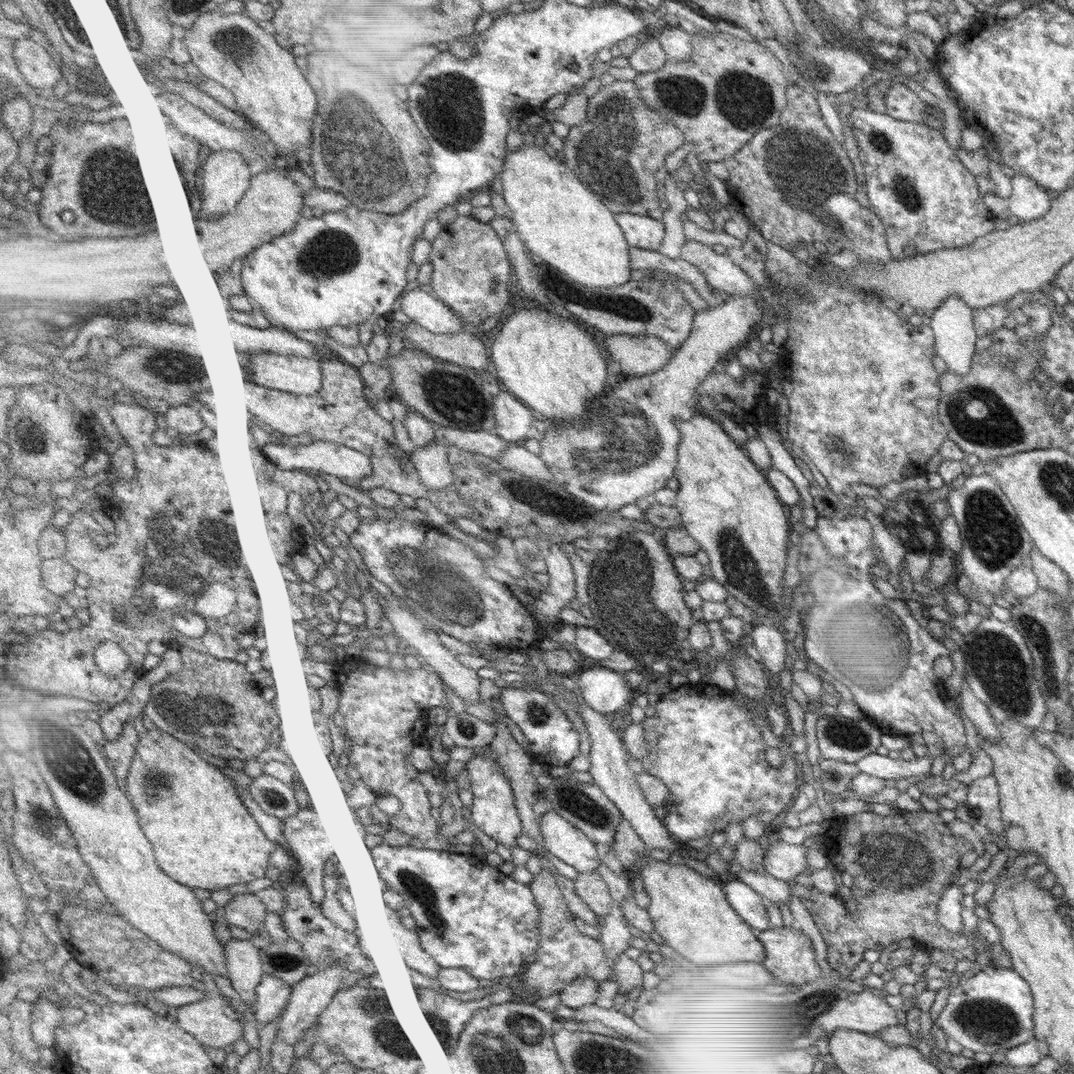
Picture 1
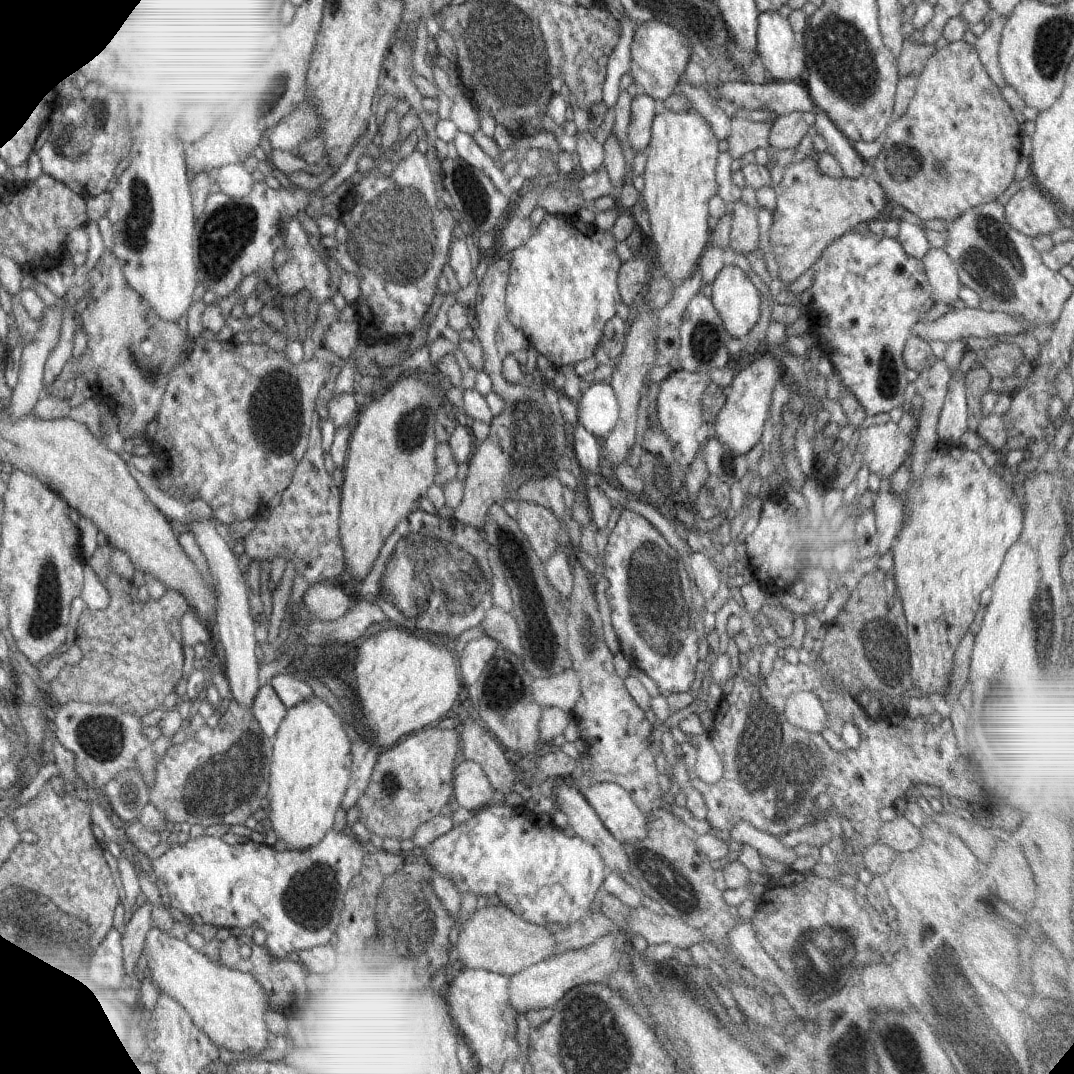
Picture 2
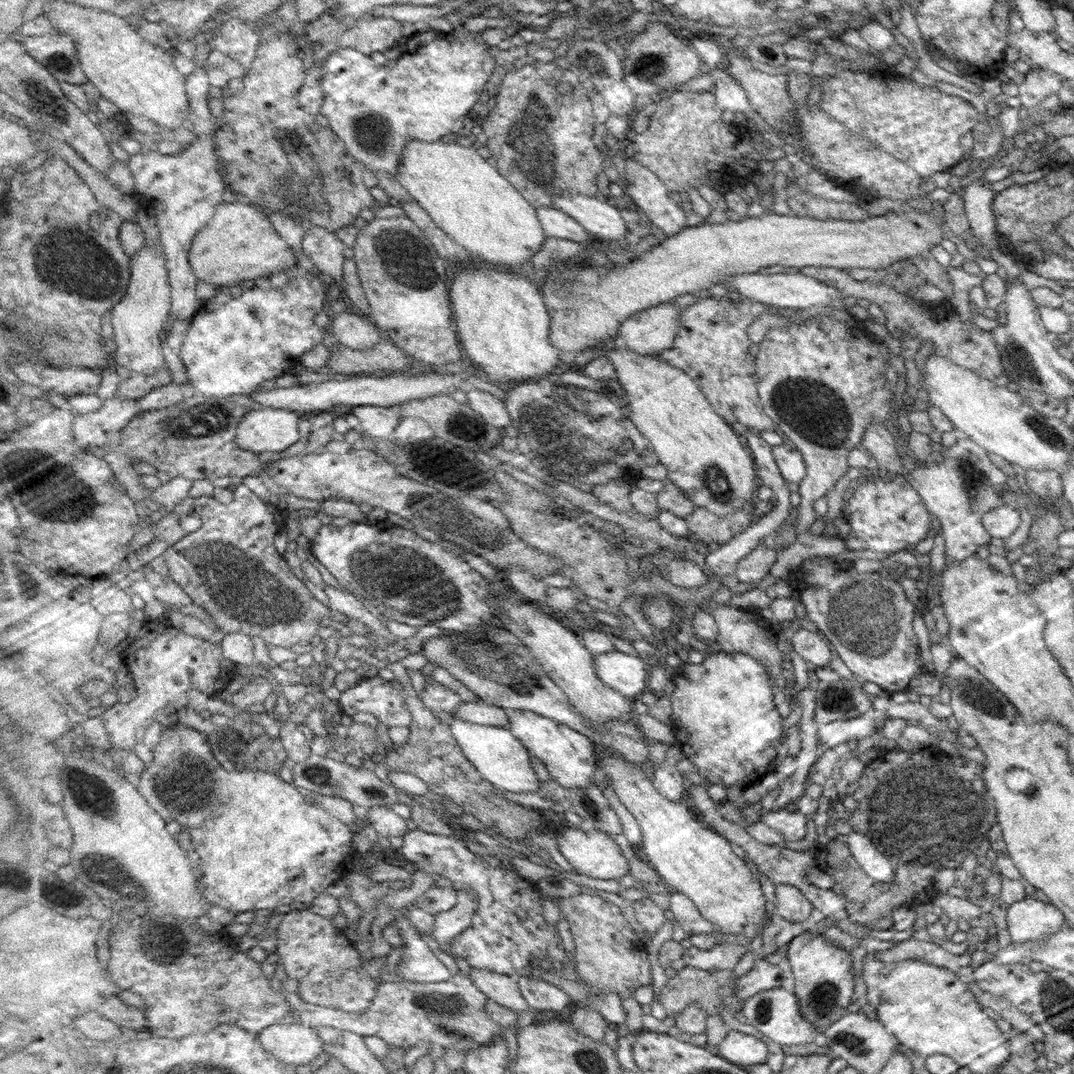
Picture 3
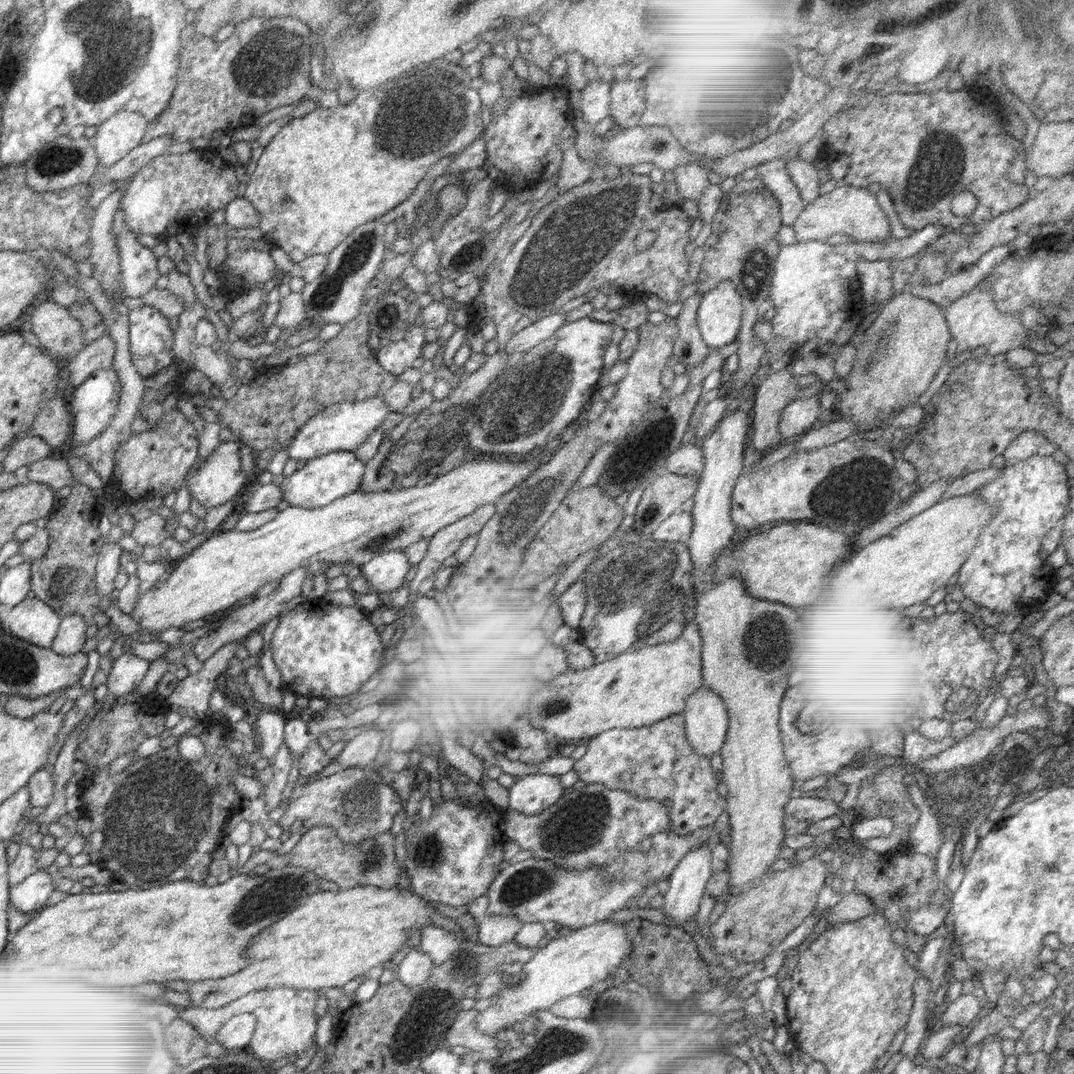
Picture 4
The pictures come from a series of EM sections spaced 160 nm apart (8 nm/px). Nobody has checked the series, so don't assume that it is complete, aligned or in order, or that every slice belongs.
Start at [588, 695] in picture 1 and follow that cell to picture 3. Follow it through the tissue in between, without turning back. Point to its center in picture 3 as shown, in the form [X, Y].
[631, 683]

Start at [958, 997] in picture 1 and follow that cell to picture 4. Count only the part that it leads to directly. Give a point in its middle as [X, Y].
[29, 895]

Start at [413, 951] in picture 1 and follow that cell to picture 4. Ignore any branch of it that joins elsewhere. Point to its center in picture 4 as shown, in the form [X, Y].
[97, 356]

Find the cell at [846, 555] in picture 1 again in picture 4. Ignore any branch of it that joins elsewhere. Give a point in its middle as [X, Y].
[356, 804]

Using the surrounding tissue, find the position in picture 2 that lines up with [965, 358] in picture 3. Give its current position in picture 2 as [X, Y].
[136, 330]

